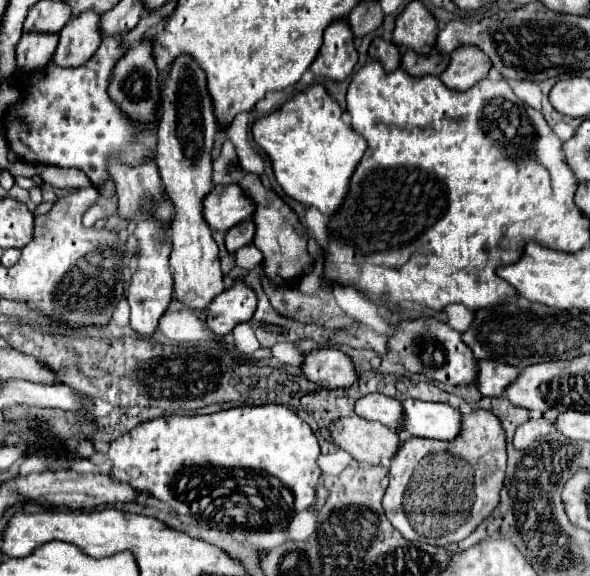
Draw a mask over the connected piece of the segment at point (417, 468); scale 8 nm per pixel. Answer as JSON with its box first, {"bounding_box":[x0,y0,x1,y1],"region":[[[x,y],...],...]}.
{"bounding_box":[383,411,505,543],"region":[[[491,411],[463,415],[463,427],[451,441],[411,437],[391,459],[389,487],[383,497],[385,515],[409,541],[459,543],[499,505],[505,463],[505,431]]]}

